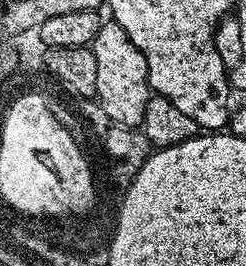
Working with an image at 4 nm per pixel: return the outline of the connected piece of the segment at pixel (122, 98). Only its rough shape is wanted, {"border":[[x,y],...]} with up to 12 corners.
{"border":[[101,22],[90,46],[95,98],[124,126],[143,124],[146,57],[126,29]]}

